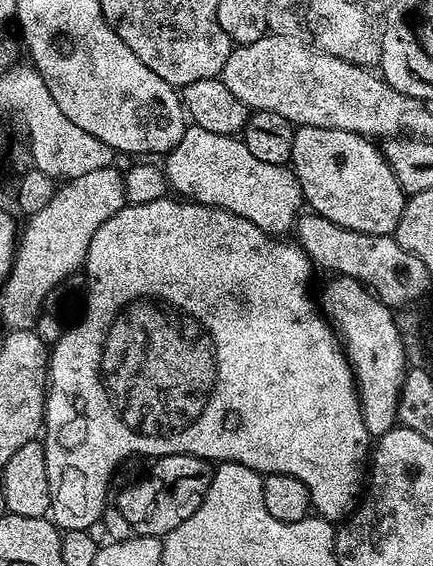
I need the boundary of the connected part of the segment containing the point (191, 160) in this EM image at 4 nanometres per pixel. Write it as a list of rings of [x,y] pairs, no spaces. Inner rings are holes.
[[[192,124],[184,129],[177,146],[171,152],[166,153],[163,169],[168,185],[174,191],[176,189],[180,193],[177,193],[180,197],[194,203],[223,208],[227,212],[235,213],[271,235],[283,236],[290,233],[305,202],[296,174],[288,165],[263,162],[250,153],[242,139],[210,133],[209,130]]]

